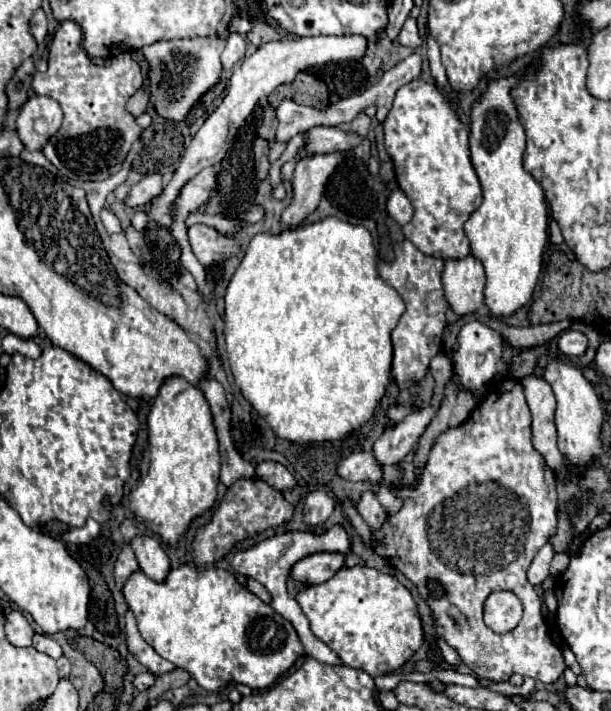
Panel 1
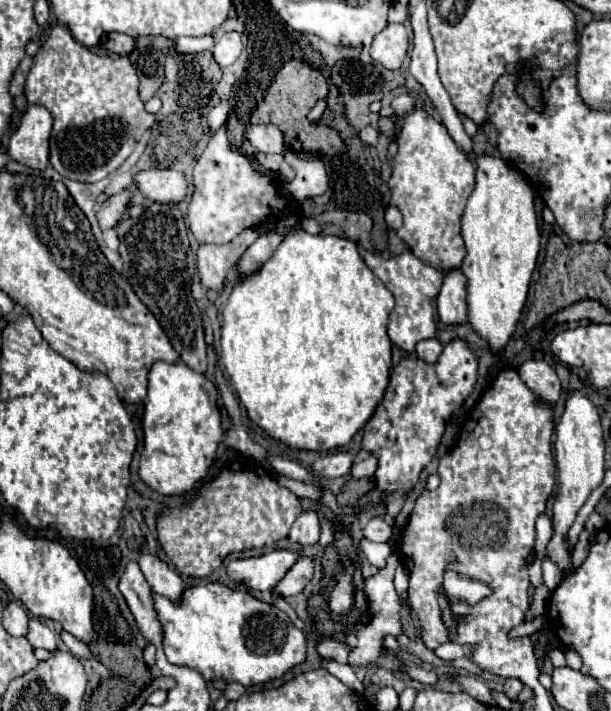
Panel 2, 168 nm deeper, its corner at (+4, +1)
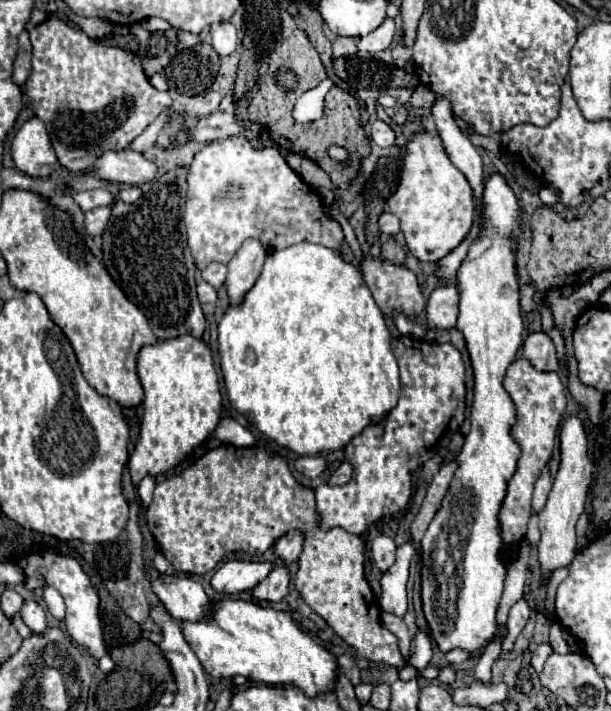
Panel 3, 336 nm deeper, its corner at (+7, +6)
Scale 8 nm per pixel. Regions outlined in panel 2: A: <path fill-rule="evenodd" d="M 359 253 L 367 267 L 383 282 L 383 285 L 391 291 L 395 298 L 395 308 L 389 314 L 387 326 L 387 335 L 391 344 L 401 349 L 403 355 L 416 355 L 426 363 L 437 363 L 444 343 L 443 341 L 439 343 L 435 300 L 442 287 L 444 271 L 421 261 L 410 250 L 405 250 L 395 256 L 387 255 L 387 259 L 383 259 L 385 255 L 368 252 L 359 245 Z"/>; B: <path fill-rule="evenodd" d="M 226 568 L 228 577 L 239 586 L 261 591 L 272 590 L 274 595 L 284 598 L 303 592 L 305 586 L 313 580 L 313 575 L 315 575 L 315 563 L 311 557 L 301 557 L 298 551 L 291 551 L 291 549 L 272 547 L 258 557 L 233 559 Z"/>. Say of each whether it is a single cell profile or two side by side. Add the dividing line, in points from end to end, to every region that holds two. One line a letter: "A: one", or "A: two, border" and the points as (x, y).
A: two, border (437, 337), (421, 340), (415, 346), (415, 354)
B: two, border (300, 556), (285, 573), (272, 590)

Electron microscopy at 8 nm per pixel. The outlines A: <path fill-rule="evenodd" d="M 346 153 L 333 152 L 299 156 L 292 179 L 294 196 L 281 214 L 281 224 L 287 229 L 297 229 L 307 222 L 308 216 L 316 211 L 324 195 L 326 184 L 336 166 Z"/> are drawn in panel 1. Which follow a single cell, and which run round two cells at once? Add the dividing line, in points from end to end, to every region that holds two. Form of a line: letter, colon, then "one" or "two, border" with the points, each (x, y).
A: one

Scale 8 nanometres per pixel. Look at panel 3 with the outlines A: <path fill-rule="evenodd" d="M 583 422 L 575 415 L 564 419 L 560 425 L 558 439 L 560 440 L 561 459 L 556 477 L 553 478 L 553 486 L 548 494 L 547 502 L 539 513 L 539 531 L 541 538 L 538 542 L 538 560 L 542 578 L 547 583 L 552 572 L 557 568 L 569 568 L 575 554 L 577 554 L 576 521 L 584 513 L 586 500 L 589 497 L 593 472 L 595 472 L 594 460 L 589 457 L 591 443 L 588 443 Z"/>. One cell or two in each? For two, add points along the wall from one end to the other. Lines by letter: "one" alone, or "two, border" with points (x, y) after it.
A: one

